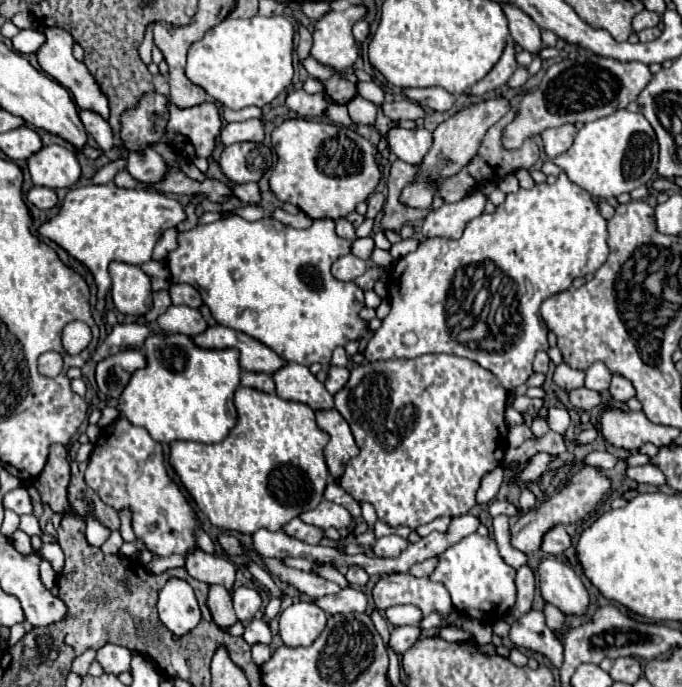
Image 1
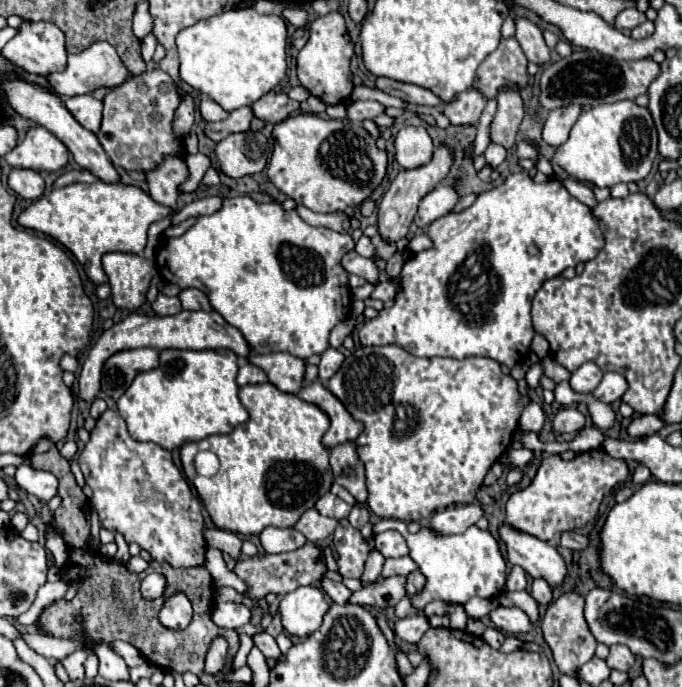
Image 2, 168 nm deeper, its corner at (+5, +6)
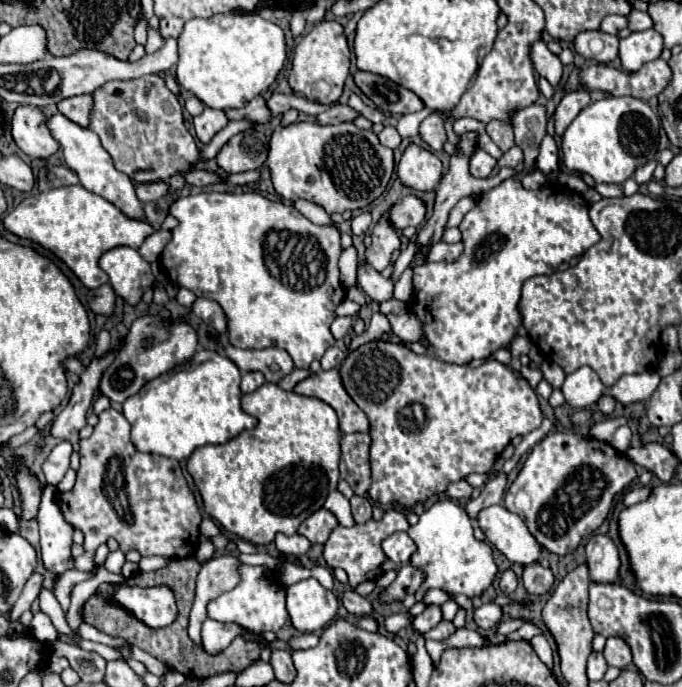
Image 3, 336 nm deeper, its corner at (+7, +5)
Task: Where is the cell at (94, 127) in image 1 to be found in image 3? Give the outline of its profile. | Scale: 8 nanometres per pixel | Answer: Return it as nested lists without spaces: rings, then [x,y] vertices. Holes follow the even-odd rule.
[[[75,95],[67,97],[57,103],[57,109],[61,115],[71,119],[73,123],[87,127],[89,121],[89,111],[91,111],[91,95]]]

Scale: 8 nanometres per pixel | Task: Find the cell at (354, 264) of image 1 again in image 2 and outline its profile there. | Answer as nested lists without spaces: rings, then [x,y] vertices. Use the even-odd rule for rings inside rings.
[[[351,250],[351,252],[347,252],[347,254],[343,256],[341,266],[343,266],[349,274],[357,274],[357,276],[365,278],[367,282],[377,282],[377,278],[379,278],[379,270],[377,270],[375,262],[369,260],[369,258],[359,256],[355,250]]]

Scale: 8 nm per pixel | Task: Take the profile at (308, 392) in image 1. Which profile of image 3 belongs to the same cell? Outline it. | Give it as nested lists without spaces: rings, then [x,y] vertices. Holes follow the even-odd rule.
[[[225,343],[225,355],[239,367],[241,373],[261,371],[267,381],[277,383],[293,369],[293,361],[283,349],[237,349],[231,343]]]

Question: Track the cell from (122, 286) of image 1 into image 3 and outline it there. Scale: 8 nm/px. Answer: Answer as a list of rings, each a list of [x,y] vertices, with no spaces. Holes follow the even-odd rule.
[[[115,247],[107,251],[99,259],[99,267],[109,275],[115,293],[129,305],[137,305],[155,281],[149,263],[133,247]]]

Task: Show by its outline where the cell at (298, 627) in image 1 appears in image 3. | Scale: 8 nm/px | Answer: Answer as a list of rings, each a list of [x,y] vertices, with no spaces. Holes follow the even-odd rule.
[[[305,579],[287,587],[287,611],[293,627],[301,633],[325,629],[335,619],[337,609],[337,597],[317,579]]]

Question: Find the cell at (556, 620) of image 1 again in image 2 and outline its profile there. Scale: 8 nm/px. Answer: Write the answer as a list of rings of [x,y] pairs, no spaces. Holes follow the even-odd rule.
[[[535,580],[535,582],[533,582],[531,596],[533,596],[533,598],[537,600],[537,604],[541,604],[541,606],[547,606],[547,604],[553,600],[551,588],[549,588],[549,584],[545,584],[545,580]]]

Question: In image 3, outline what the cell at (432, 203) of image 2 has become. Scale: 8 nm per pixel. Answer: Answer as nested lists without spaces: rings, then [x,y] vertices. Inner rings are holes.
[[[407,195],[389,207],[385,217],[393,225],[393,229],[397,229],[397,231],[403,231],[409,225],[419,227],[425,217],[425,205],[417,197]]]

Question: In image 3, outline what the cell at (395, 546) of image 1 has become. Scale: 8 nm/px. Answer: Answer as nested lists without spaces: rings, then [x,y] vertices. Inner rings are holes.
[[[393,533],[391,537],[387,537],[385,541],[383,541],[383,551],[385,551],[385,555],[393,561],[393,563],[397,563],[397,565],[403,565],[403,563],[407,563],[409,559],[411,559],[411,555],[415,553],[415,549],[417,549],[417,545],[413,543],[413,539],[407,535],[407,533]]]

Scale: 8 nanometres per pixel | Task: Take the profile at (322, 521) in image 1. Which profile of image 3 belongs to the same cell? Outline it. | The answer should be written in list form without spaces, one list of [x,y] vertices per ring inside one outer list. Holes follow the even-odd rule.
[[[333,491],[333,493],[327,497],[325,507],[339,519],[339,523],[341,523],[343,527],[355,525],[353,513],[351,513],[351,507],[349,507],[349,499],[347,499],[345,495],[341,495],[339,491]]]

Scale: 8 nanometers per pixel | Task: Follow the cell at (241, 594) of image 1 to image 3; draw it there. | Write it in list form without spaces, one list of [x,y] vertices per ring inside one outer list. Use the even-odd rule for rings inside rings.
[[[207,619],[203,623],[203,631],[201,631],[201,637],[203,637],[203,649],[209,653],[209,655],[217,655],[221,653],[223,649],[229,647],[229,643],[241,635],[243,629],[239,625],[223,625],[219,621],[211,621]]]

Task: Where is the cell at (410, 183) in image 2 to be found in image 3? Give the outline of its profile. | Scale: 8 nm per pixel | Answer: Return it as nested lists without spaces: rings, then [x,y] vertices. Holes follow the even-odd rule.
[[[381,217],[381,221],[375,225],[373,233],[371,233],[371,245],[365,251],[367,263],[375,269],[375,271],[383,271],[389,263],[391,263],[391,255],[395,249],[399,249],[401,241],[399,235],[395,233],[395,229],[391,229],[391,223]]]

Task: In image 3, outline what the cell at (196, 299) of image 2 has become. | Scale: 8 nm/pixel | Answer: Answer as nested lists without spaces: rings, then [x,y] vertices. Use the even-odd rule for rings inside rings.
[[[201,297],[201,299],[197,299],[195,305],[193,305],[193,313],[195,313],[197,317],[201,317],[207,325],[211,325],[217,333],[227,335],[227,317],[225,317],[225,311],[221,309],[219,303]]]

